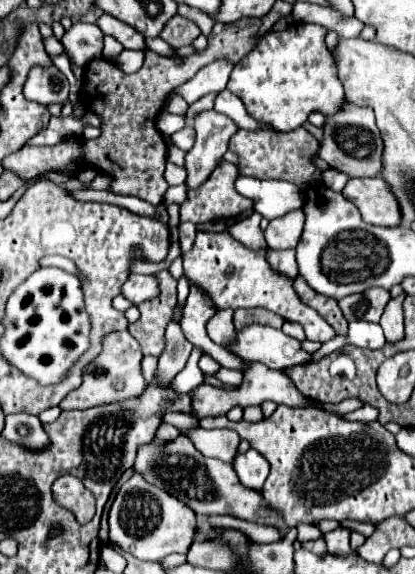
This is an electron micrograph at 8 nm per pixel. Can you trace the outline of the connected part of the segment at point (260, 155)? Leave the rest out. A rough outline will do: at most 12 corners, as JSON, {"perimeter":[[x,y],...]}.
{"perimeter":[[240,129],[228,147],[242,175],[322,183],[310,163],[318,141]]}

